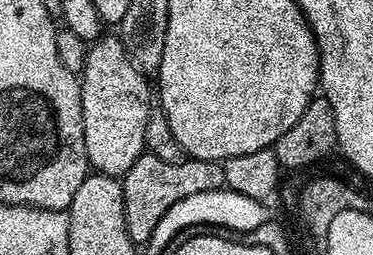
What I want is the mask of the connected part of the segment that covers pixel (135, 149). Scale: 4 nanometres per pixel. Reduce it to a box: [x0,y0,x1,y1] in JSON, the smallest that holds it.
[80,33,152,177]

